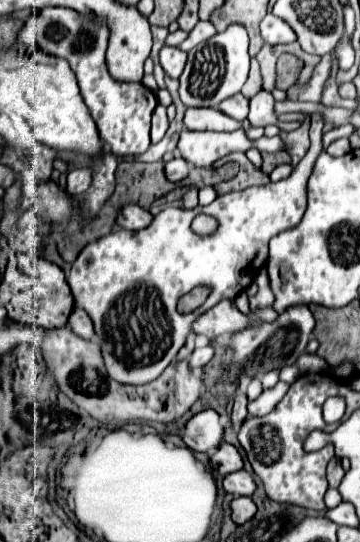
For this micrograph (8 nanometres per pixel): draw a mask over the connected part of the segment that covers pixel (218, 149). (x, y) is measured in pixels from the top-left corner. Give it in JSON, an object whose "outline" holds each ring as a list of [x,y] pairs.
{"outline":[[[188,131],[180,133],[178,151],[180,155],[192,163],[194,167],[212,167],[218,159],[232,151],[246,153],[250,147],[258,147],[260,151],[278,151],[284,149],[280,137],[260,137],[256,141],[246,139],[242,131],[234,133],[212,133],[212,131]]]}

